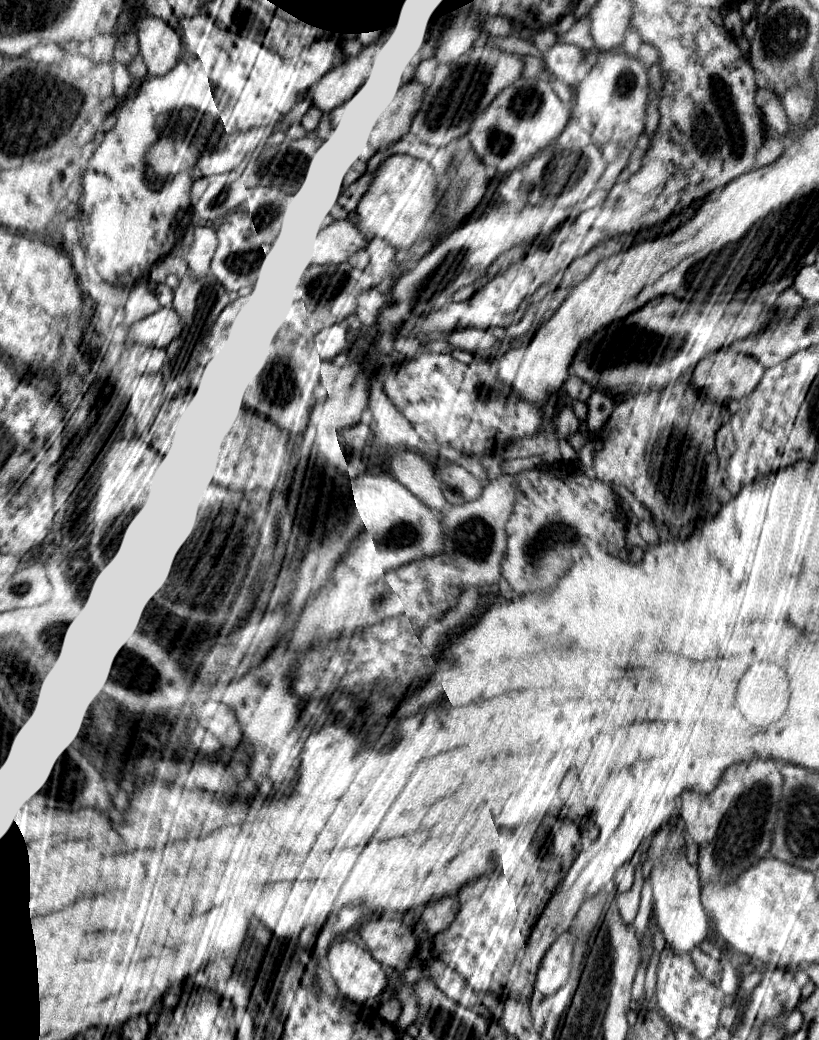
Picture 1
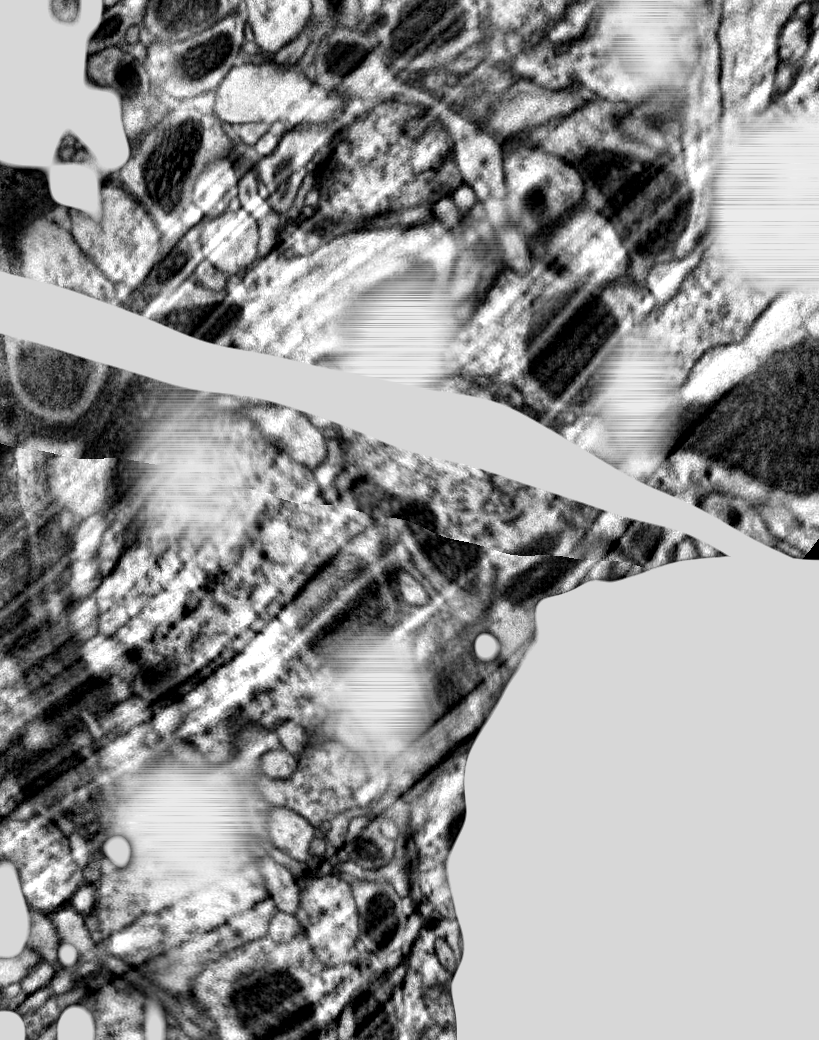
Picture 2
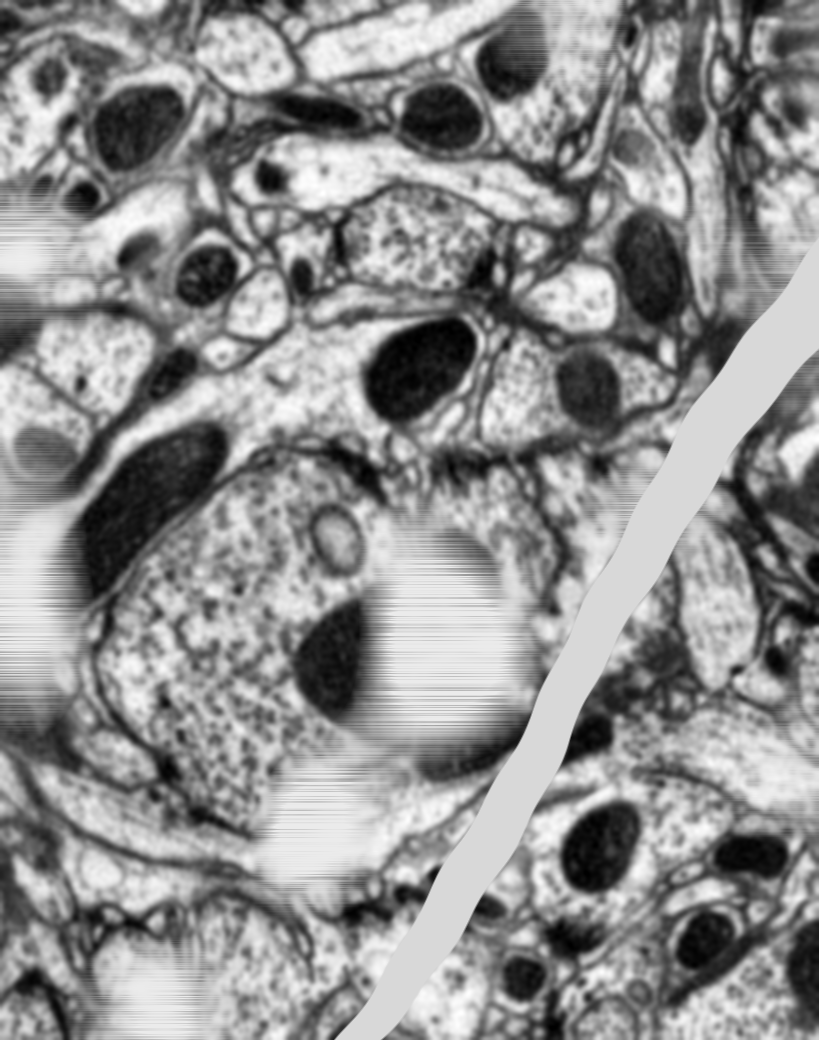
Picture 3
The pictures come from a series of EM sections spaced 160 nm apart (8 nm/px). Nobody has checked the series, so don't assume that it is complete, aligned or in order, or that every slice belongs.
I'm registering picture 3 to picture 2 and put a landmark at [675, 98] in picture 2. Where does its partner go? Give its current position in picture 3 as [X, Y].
[652, 152]

